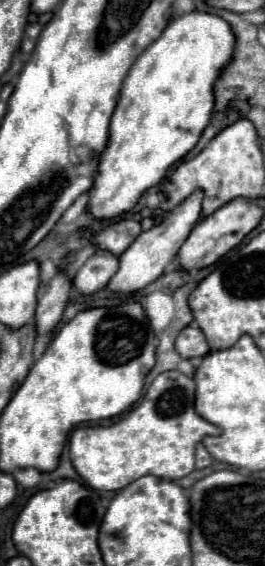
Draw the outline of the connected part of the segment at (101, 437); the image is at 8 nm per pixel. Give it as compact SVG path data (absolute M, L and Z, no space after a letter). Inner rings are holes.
M164 371L160 373L146 395L136 403L125 415L108 425L94 427L78 427L70 437L70 459L82 481L96 491L118 491L130 485L134 479L144 475L156 475L162 479L182 479L184 475L194 471L194 449L206 435L220 435L222 429L206 423L194 411L194 379L182 375L180 371Z

